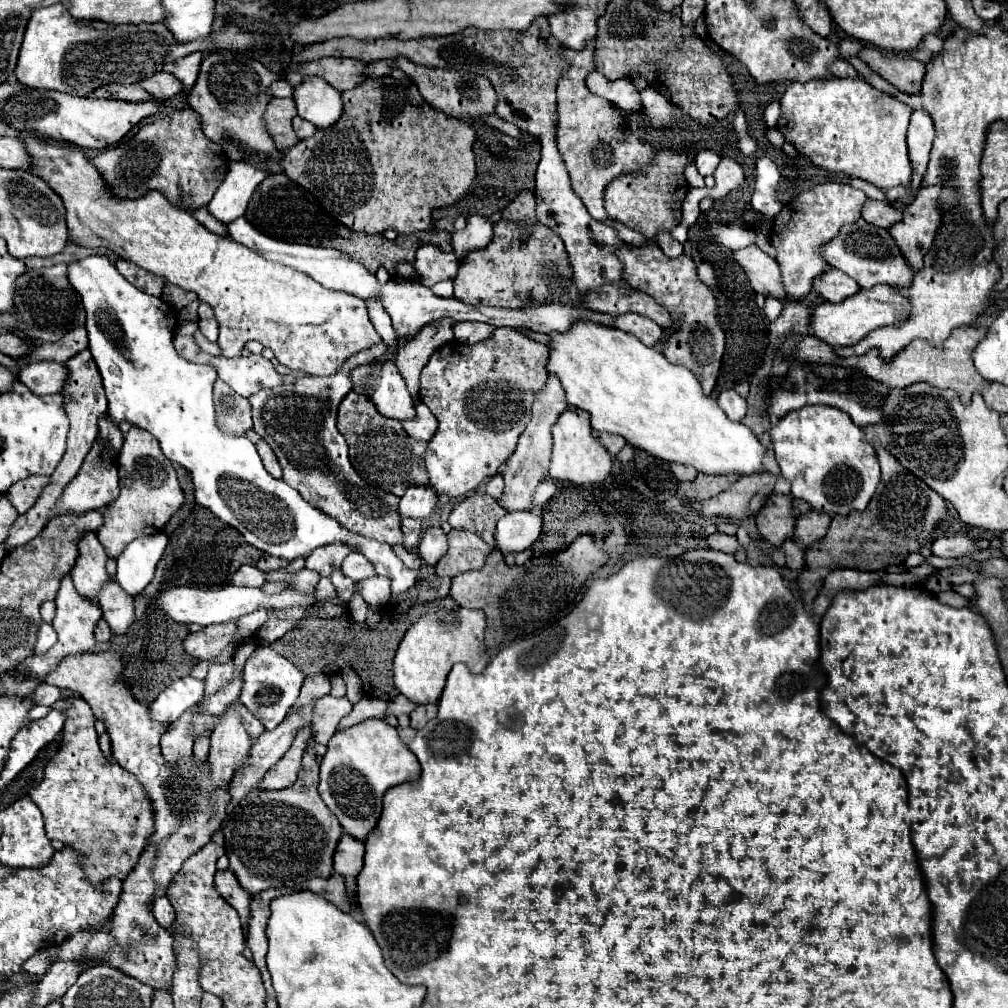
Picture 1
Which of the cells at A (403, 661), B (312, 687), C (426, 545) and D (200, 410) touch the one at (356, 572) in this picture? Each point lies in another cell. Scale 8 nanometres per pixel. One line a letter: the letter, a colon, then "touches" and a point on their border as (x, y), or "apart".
A: apart
B: apart
C: apart
D: touches (367, 559)

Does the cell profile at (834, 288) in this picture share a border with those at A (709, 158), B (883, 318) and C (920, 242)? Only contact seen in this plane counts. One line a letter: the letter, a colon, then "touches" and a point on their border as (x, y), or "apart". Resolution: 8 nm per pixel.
A: apart
B: touches (841, 301)
C: apart

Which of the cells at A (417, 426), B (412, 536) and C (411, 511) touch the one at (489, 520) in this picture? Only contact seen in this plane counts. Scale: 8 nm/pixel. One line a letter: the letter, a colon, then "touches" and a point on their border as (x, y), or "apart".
A: apart
B: apart
C: apart

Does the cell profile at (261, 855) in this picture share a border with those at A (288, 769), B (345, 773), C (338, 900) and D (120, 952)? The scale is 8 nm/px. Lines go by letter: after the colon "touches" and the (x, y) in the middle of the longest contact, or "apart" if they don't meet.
A: touches (297, 776)
B: touches (325, 802)
C: touches (316, 877)
D: touches (224, 821)

